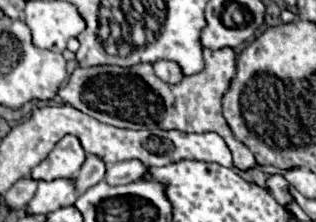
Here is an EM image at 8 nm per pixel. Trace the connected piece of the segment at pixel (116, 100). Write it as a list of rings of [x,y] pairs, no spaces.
[[[204,48],[206,68],[194,76],[182,78],[180,84],[170,86],[162,82],[150,64],[136,64],[132,68],[122,66],[96,66],[96,68],[76,68],[68,78],[68,84],[58,92],[62,102],[78,108],[80,112],[96,118],[98,122],[130,128],[130,130],[182,130],[182,132],[216,132],[224,138],[226,146],[232,152],[234,166],[238,170],[248,170],[256,166],[252,152],[238,142],[224,116],[222,116],[222,96],[228,90],[234,68],[236,54],[232,48],[208,50]]]

